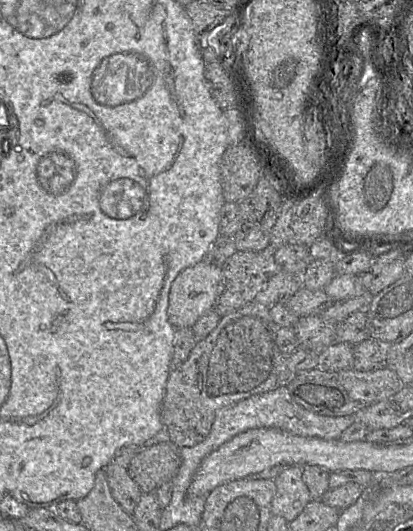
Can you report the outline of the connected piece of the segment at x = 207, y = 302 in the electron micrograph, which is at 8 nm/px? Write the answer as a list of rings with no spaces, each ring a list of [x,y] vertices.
[[[202,260],[181,271],[174,279],[169,291],[167,318],[176,330],[192,328],[201,316],[215,307],[217,299],[224,291],[221,266]]]

